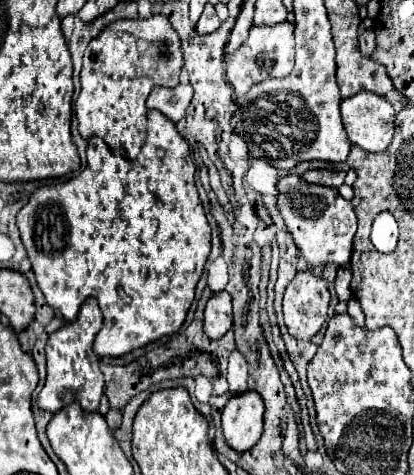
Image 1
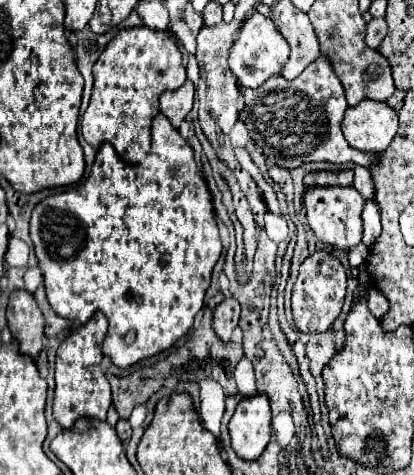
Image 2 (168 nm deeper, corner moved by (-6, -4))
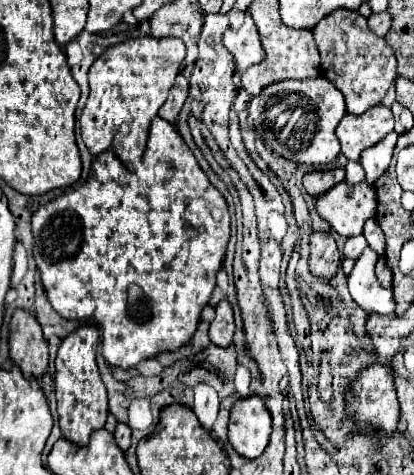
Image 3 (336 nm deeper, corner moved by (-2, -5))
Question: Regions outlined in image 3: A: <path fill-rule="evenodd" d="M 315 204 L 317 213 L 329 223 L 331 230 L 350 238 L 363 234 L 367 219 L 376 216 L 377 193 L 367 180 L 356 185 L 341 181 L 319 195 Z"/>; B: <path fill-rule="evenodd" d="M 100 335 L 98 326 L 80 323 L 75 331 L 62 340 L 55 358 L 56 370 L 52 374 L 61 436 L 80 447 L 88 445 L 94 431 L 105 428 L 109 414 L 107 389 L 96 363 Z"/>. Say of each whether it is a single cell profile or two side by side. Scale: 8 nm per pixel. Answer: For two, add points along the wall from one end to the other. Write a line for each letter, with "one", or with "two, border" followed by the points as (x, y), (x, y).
A: one
B: one

